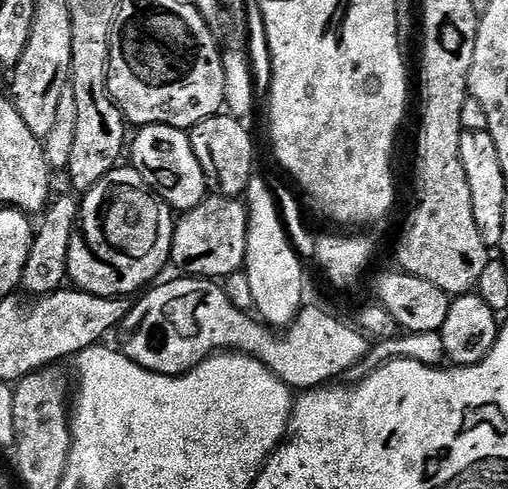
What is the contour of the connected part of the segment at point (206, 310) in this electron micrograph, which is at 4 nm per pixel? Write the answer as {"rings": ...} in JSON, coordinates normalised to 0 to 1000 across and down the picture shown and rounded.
{"rings":[[[392,566],[346,569],[354,571],[301,585],[285,611],[258,622],[258,636],[242,652],[244,669],[260,669],[248,724],[280,755],[313,767],[364,767],[415,726],[478,722],[508,730],[569,796],[620,796],[667,777],[661,773],[675,759],[726,732],[726,687],[630,628],[594,626],[581,658],[557,681],[545,681],[465,630],[431,577]]]}

